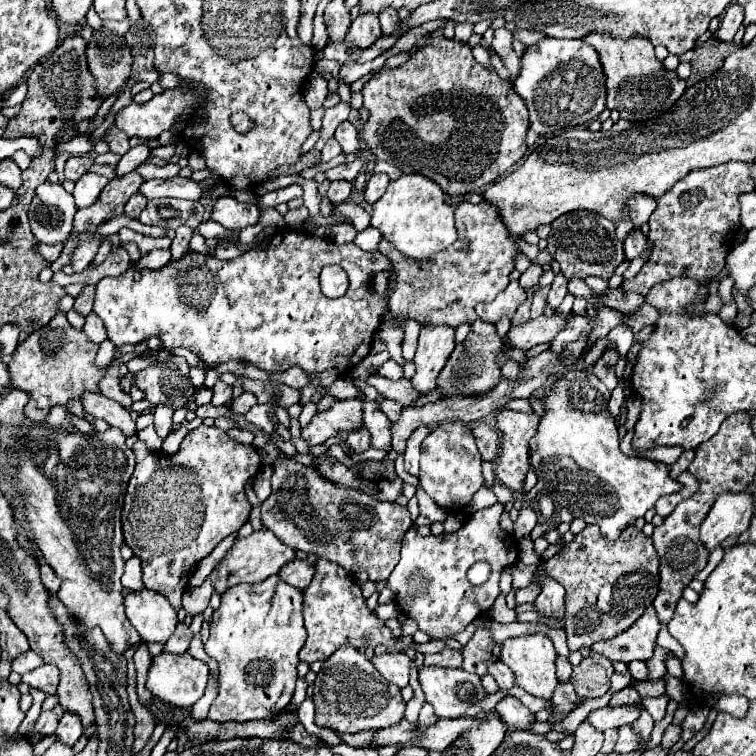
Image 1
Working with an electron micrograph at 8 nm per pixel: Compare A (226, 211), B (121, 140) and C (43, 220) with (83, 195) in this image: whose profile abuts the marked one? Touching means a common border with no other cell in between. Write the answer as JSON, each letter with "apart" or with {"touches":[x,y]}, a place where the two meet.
{"A":"apart","B":"apart","C":{"touches":[74,201]}}

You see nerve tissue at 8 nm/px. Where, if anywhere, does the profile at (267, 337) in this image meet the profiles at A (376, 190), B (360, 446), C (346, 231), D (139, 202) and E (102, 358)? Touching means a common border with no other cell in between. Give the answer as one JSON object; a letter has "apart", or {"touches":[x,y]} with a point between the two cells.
{"A":"apart","B":"apart","C":{"touches":[341,243]},"D":"apart","E":{"touches":[112,342]}}

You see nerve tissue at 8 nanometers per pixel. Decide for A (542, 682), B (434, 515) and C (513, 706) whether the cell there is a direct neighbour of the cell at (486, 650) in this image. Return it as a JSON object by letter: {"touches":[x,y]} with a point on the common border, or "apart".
{"A":{"touches":[501,650]},"B":"apart","C":"apart"}

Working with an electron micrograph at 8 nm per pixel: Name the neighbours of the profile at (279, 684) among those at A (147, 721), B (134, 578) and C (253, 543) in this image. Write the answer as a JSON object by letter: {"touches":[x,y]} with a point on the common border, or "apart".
{"A":"apart","B":"apart","C":{"touches":[249,583]}}

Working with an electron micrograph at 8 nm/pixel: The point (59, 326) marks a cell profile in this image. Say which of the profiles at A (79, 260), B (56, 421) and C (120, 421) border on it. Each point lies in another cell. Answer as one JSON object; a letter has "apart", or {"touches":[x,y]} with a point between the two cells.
{"A":"apart","B":{"touches":[50,409]},"C":{"touches":[88,390]}}

